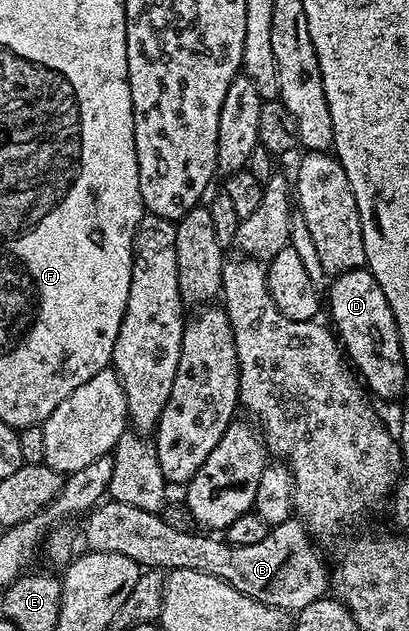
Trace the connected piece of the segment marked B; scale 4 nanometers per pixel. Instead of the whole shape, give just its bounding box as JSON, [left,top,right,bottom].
[83,501,328,613]

